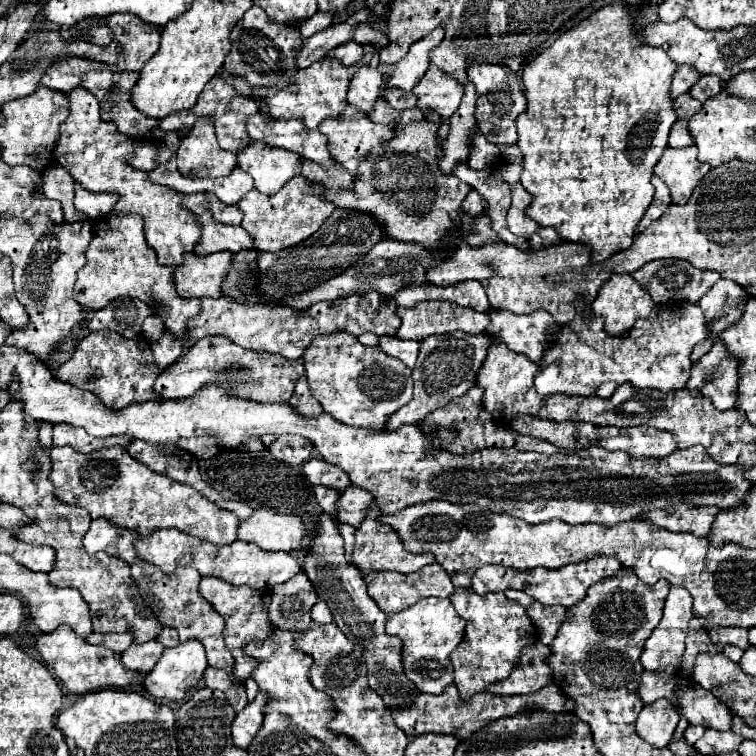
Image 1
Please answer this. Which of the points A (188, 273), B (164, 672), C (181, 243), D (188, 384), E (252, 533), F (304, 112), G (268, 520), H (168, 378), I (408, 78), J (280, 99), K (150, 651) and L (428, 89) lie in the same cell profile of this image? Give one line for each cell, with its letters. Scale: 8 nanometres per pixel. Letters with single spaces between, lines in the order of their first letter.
A
B
C
D H
E G
F J
I
K
L

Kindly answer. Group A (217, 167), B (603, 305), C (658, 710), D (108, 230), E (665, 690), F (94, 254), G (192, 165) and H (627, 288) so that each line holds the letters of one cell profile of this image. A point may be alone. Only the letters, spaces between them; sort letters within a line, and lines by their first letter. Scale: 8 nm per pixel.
A G
B H
C
D F
E

